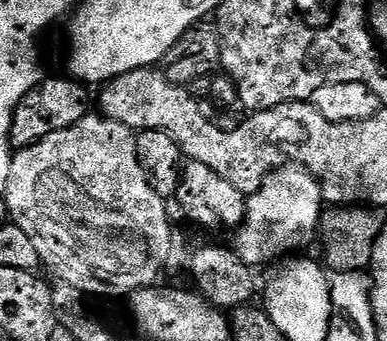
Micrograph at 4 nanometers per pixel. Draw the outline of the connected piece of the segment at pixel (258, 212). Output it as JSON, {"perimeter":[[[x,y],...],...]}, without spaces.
{"perimeter":[[[282,166],[274,168],[261,183],[261,189],[245,202],[245,223],[236,233],[235,251],[244,264],[272,265],[296,253],[309,239],[318,235],[318,224],[323,213],[321,183],[306,168]]]}

